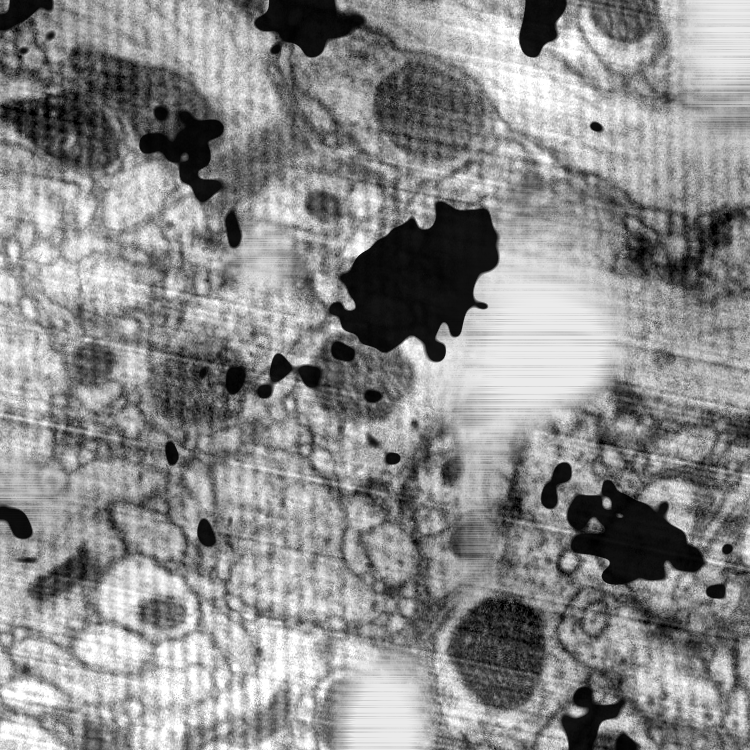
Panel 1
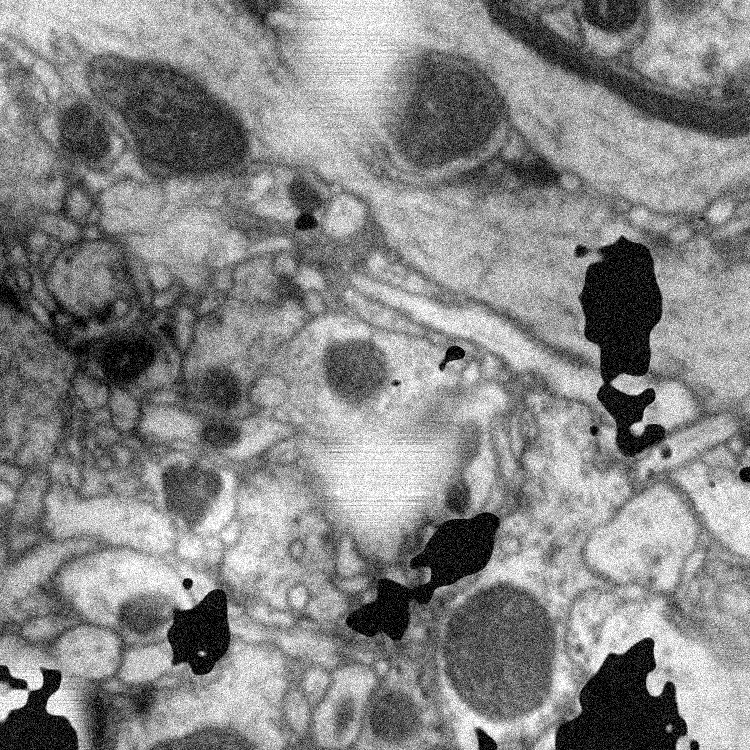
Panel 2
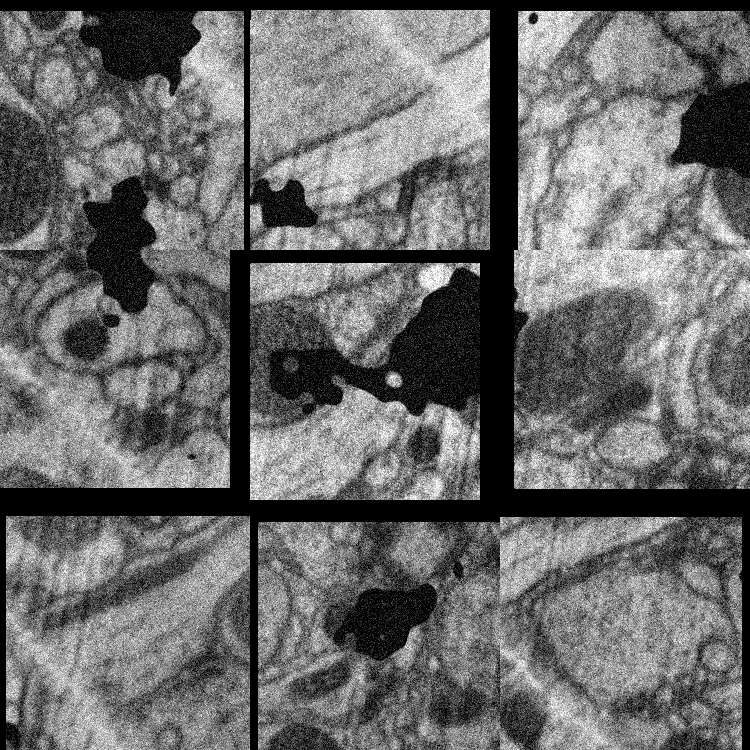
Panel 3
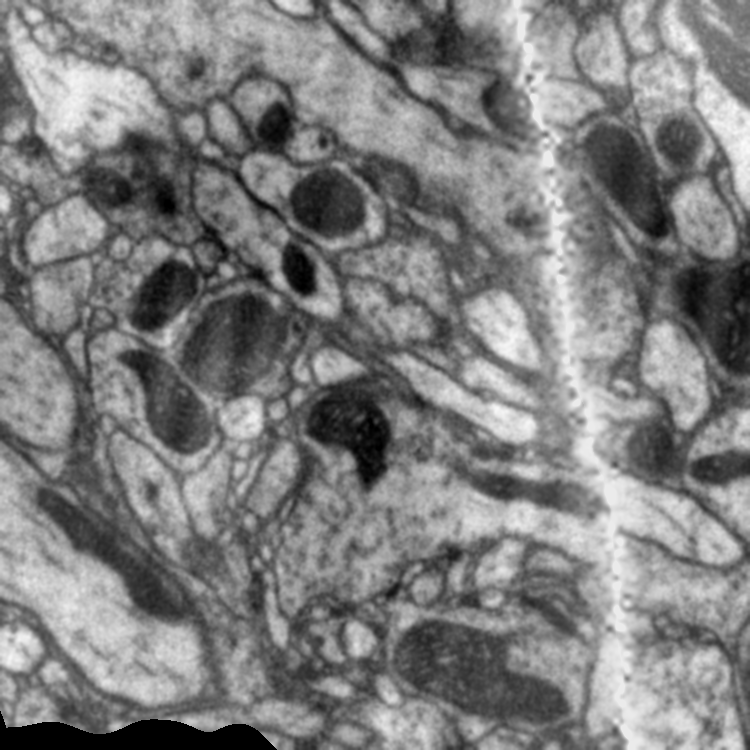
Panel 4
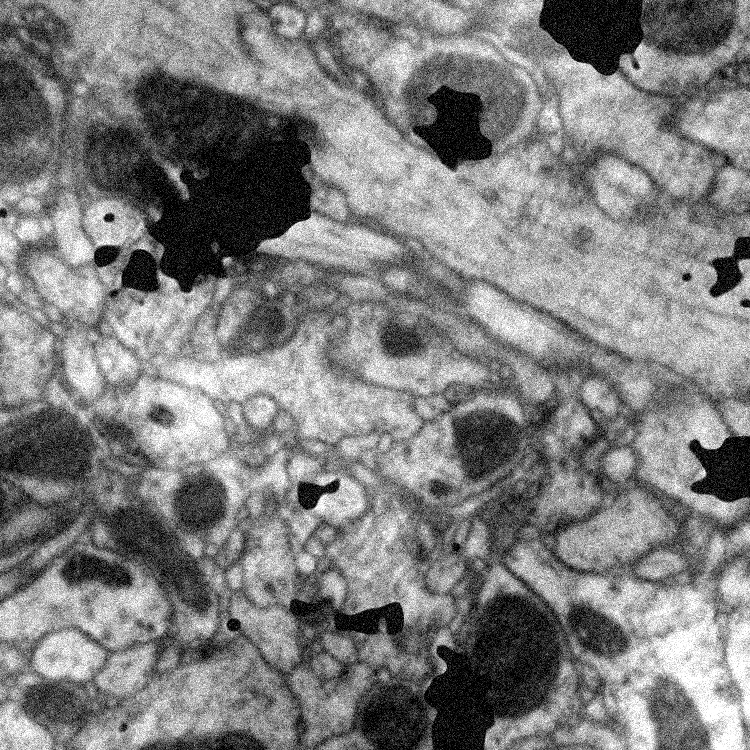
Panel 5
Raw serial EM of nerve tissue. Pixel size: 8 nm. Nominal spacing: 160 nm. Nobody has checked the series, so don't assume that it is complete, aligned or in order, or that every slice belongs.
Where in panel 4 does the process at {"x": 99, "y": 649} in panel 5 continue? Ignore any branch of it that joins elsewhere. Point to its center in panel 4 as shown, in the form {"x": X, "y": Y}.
{"x": 17, "y": 648}

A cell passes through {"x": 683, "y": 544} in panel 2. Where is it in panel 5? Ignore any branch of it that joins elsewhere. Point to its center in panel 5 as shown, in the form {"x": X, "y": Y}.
{"x": 636, "y": 523}

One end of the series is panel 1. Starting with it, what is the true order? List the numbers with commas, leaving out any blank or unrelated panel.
1, 2, 3, 5, 4

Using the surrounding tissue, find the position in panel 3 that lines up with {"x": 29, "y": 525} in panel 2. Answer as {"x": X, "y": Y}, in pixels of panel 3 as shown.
{"x": 190, "y": 253}

